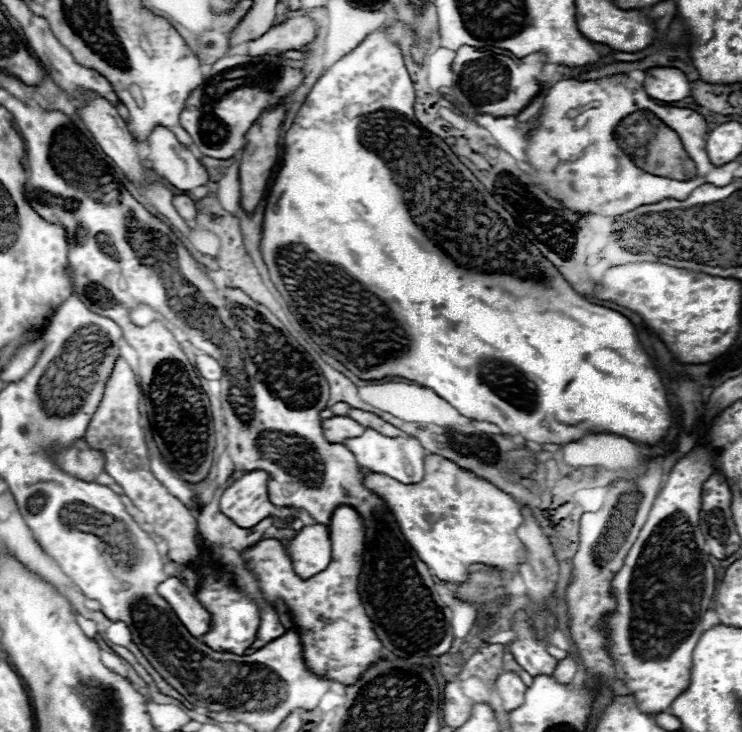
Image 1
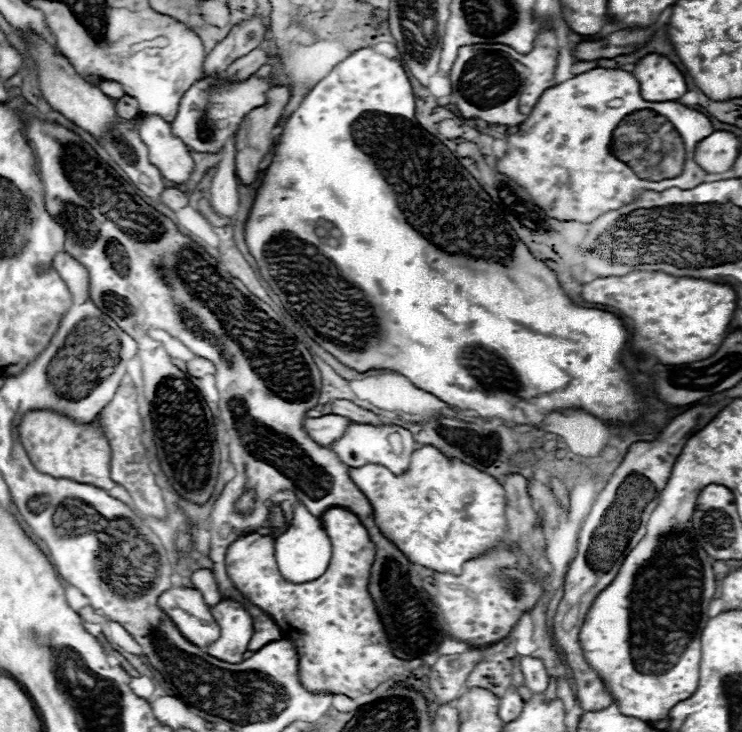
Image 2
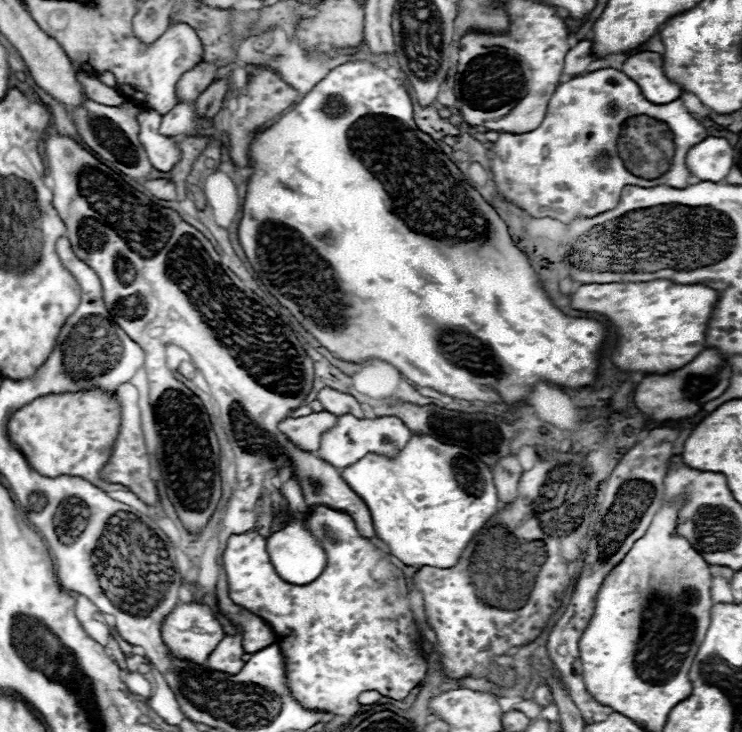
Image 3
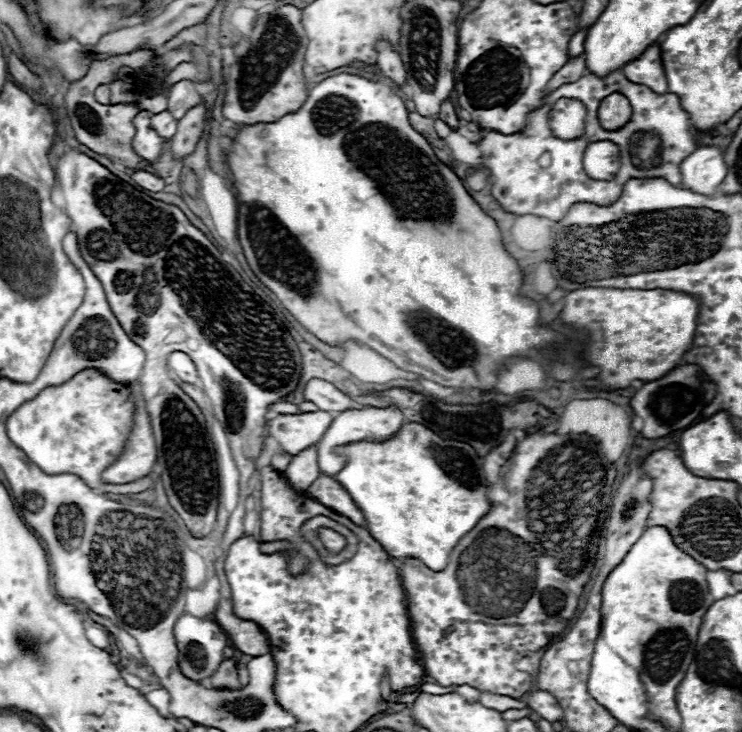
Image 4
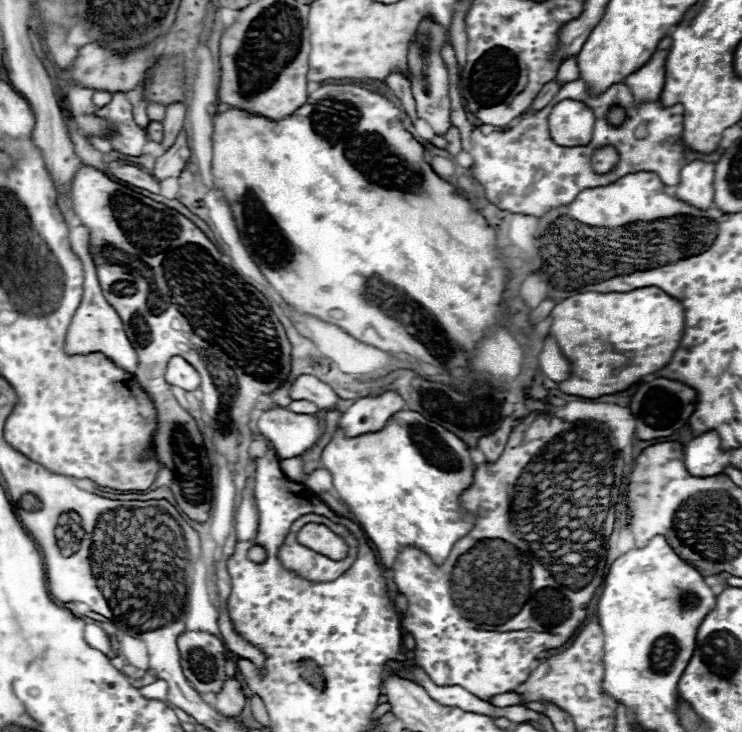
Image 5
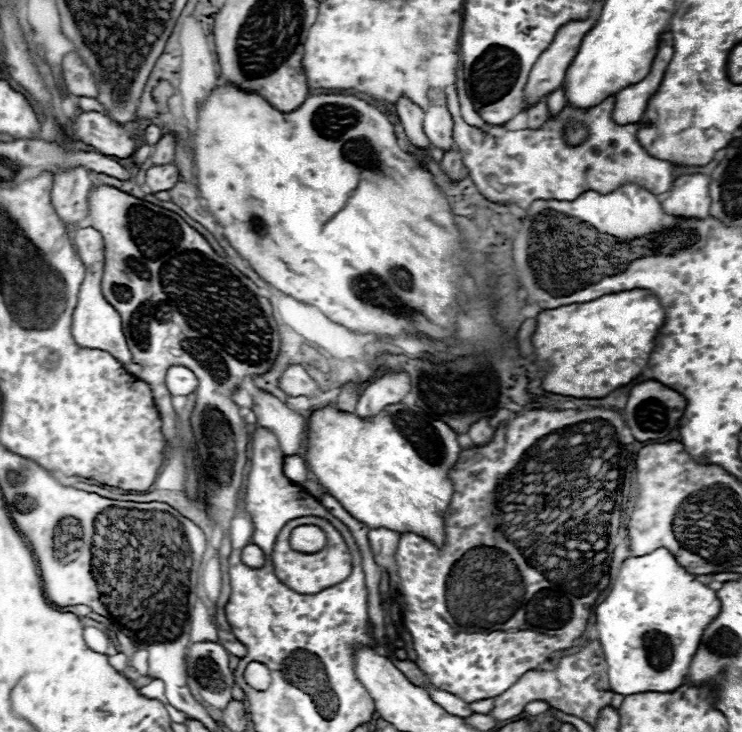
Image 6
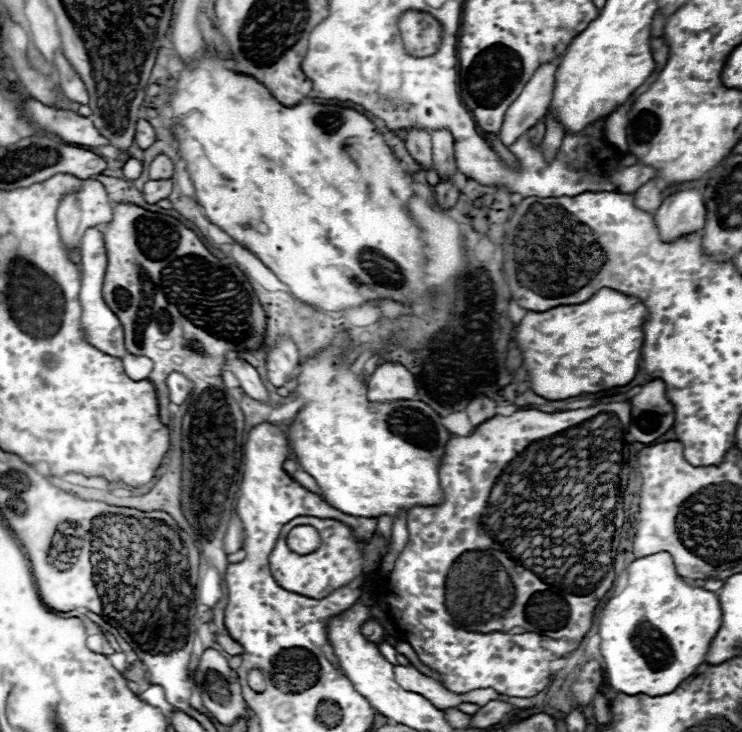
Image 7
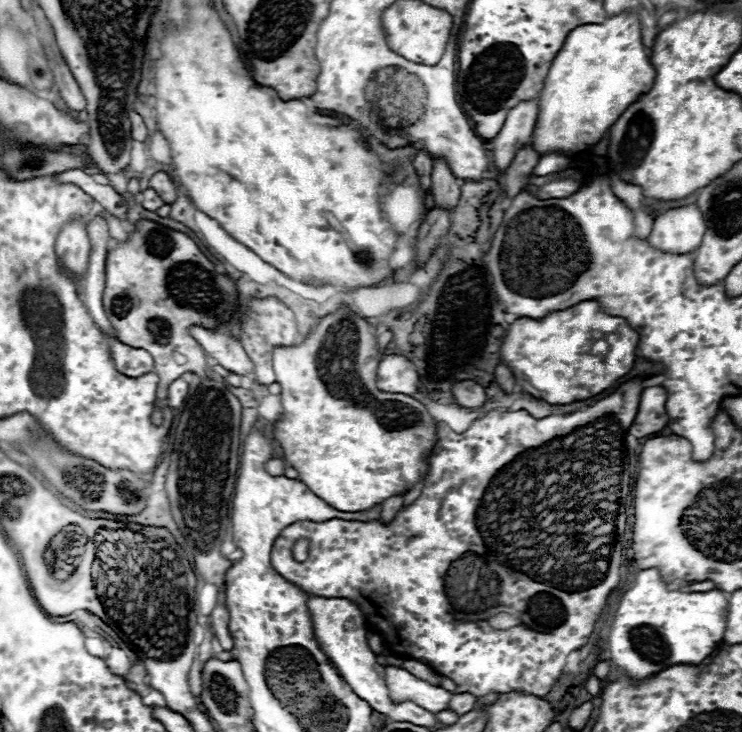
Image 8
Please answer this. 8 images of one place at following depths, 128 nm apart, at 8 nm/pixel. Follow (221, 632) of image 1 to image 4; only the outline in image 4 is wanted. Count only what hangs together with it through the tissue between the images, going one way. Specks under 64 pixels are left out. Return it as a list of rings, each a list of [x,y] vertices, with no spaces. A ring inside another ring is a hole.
[[[226,658],[220,668],[212,674],[210,678],[212,686],[220,688],[220,686],[228,686],[228,688],[238,688],[240,682],[238,682],[238,672],[236,672],[236,660],[234,658]]]

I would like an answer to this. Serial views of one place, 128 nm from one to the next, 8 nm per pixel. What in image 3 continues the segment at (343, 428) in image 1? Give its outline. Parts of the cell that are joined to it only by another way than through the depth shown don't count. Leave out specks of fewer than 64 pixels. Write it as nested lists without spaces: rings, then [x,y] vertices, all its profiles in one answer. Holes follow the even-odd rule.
[[[314,412],[310,416],[300,418],[286,418],[280,422],[280,430],[304,450],[318,450],[322,434],[336,426],[336,416],[330,412]]]

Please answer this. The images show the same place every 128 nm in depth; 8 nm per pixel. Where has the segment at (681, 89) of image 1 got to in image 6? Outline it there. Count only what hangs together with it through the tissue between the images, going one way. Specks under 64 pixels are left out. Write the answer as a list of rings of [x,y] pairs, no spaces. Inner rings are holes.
[[[662,42],[648,76],[636,84],[626,86],[624,90],[620,90],[616,94],[616,108],[614,108],[612,116],[618,124],[630,124],[630,122],[640,120],[648,100],[656,94],[656,88],[660,86],[660,82],[664,78],[664,72],[666,72],[670,58],[672,58],[672,46]]]

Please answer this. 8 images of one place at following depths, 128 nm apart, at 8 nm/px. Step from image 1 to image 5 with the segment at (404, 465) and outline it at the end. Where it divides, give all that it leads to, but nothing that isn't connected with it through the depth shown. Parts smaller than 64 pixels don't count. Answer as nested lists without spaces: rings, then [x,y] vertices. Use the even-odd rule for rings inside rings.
[[[386,392],[382,396],[358,398],[340,418],[338,428],[346,436],[354,438],[368,432],[380,432],[386,422],[404,408],[404,400],[398,392]],[[318,468],[314,470],[308,480],[306,480],[306,486],[314,492],[314,494],[320,494],[322,490],[332,490],[332,474],[324,468]]]

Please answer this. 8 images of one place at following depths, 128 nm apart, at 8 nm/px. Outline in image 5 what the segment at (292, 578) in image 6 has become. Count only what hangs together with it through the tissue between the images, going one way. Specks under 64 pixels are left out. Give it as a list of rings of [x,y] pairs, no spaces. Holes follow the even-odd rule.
[[[306,514],[302,518],[298,518],[292,526],[290,526],[290,532],[280,548],[280,560],[284,562],[286,568],[290,570],[296,570],[300,576],[308,578],[308,580],[314,580],[314,582],[328,582],[328,580],[334,580],[338,578],[342,572],[346,572],[350,566],[352,566],[352,554],[358,552],[358,540],[340,524],[334,524],[330,522],[328,518],[324,516],[316,516],[316,514]],[[308,522],[314,522],[314,524],[324,524],[328,526],[332,532],[340,534],[346,544],[348,544],[348,556],[344,560],[330,560],[302,544],[298,544],[298,532],[304,524]]]

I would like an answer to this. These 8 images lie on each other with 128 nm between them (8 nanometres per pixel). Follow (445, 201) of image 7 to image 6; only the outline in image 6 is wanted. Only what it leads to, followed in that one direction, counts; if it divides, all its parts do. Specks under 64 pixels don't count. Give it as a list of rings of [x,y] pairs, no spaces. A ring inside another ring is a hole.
[[[452,148],[448,152],[444,152],[442,158],[442,170],[452,178],[452,180],[460,180],[464,176],[464,164],[462,164],[462,156],[458,148]]]

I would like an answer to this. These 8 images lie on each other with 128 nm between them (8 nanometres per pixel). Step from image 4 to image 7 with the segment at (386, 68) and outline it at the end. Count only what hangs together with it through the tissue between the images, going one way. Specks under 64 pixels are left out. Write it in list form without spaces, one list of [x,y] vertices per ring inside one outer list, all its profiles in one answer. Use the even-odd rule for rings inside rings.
[[[420,128],[406,130],[406,148],[418,164],[422,164],[426,170],[432,168],[432,144],[430,134],[426,130]]]

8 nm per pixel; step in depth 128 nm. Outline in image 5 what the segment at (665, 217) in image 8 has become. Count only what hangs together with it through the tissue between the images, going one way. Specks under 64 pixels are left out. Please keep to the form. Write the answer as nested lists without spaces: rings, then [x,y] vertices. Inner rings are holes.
[[[694,160],[686,164],[680,172],[680,182],[676,186],[676,198],[698,206],[698,208],[710,208],[714,202],[714,174],[716,164]]]

